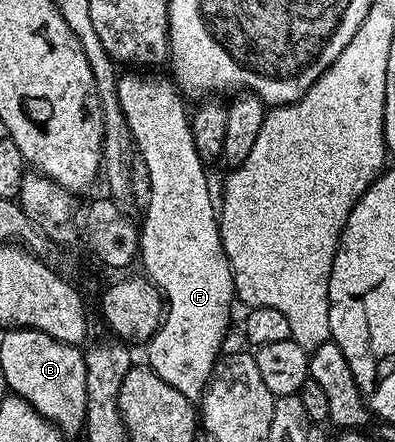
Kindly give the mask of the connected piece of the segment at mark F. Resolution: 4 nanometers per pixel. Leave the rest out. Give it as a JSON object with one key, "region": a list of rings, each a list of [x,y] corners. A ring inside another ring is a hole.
{"region":[[[127,70],[127,73],[120,75],[117,80],[117,94],[121,102],[121,110],[127,119],[127,125],[131,131],[131,142],[134,151],[143,159],[143,164],[147,167],[147,209],[143,212],[143,220],[141,219],[141,231],[139,234],[139,254],[138,259],[143,260],[142,271],[145,273],[146,279],[150,280],[156,288],[159,289],[164,301],[165,311],[159,329],[151,335],[150,340],[146,341],[147,357],[145,363],[158,376],[165,378],[165,382],[169,382],[169,386],[173,386],[173,390],[181,390],[181,394],[185,394],[185,398],[189,398],[192,402],[198,401],[202,397],[203,392],[207,389],[207,383],[211,381],[211,375],[215,369],[215,362],[219,359],[224,351],[223,339],[227,336],[227,327],[231,324],[231,303],[236,303],[235,283],[233,282],[233,270],[229,266],[229,258],[223,249],[221,242],[221,234],[219,233],[219,213],[217,211],[216,201],[211,201],[211,188],[207,185],[207,172],[205,163],[197,154],[197,146],[193,146],[193,134],[191,133],[191,118],[189,108],[186,108],[184,97],[181,95],[174,79],[163,76],[146,76],[143,70]]]}

